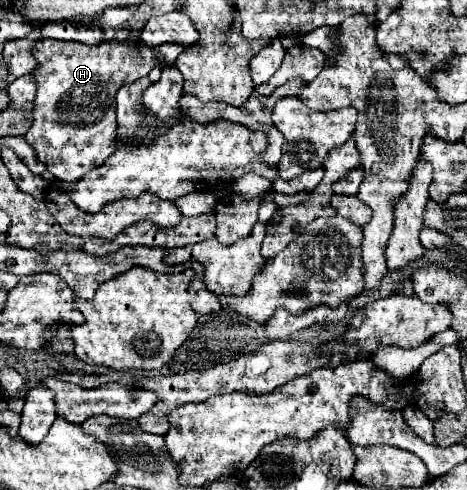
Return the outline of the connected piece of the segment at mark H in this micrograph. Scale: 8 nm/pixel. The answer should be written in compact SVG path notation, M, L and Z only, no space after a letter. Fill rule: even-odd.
M42 39L36 43L34 53L38 61L34 71L38 91L32 111L34 121L24 137L56 179L72 183L86 171L100 167L116 151L118 123L114 95L120 85L146 77L152 67L164 67L166 63L140 39L112 39L100 45Z

